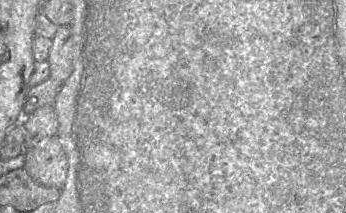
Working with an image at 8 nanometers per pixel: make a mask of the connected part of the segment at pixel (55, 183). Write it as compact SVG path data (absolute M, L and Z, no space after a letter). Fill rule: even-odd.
M56 135L27 148L24 156L23 168L36 182L62 189L67 178L68 160Z

